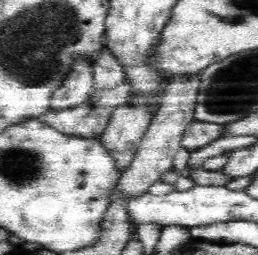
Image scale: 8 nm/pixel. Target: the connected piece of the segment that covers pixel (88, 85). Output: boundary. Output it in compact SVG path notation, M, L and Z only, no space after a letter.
M84 60L73 66L73 71L63 80L63 84L53 91L51 96L51 111L72 109L73 106L84 103L94 91L95 77L93 77L93 64Z

